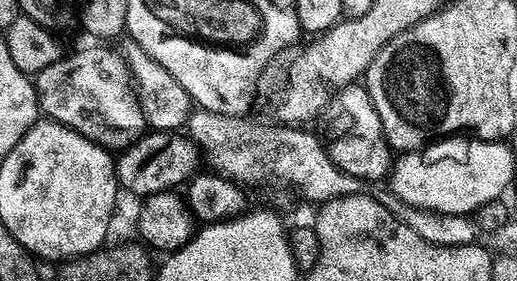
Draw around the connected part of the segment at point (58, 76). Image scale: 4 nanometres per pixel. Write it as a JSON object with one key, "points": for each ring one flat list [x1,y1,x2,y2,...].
{"points":[[92,43,89,49,80,49,77,53,61,56,59,61,50,63,41,73,35,74,36,101,41,114,49,121,57,121,90,139,95,145,103,145,109,151,123,151,145,132,146,122,136,102,132,77,124,60,115,48,103,49,100,43]]}

